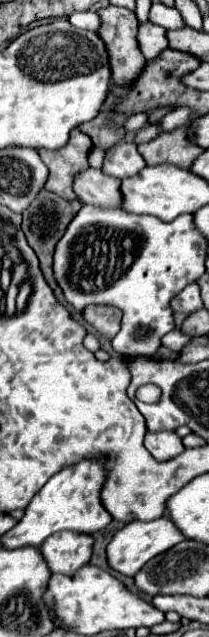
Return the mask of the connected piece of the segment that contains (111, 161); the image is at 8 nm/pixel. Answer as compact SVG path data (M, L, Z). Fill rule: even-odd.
M117 143L113 145L103 161L103 173L111 177L131 177L146 166L145 160L133 143Z

